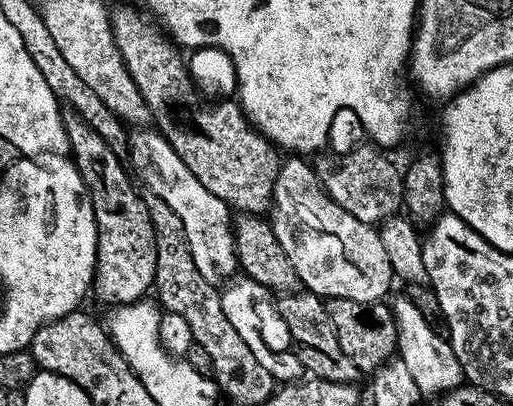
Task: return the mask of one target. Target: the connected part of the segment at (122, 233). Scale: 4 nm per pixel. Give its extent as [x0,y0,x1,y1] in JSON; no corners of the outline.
[63,111,157,307]

